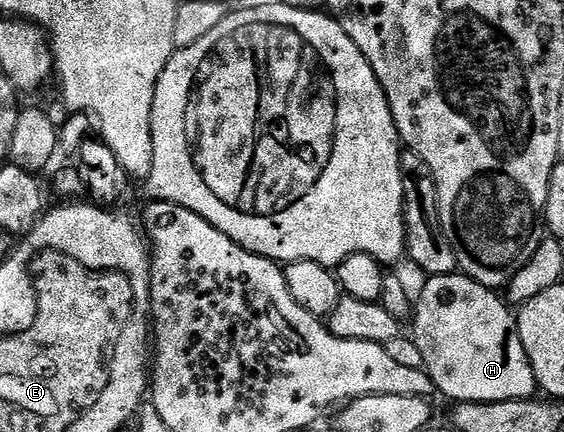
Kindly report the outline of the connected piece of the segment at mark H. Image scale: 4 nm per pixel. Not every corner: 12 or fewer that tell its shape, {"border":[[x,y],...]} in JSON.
{"border":[[456,270],[427,276],[413,339],[435,391],[536,395],[517,316]]}

